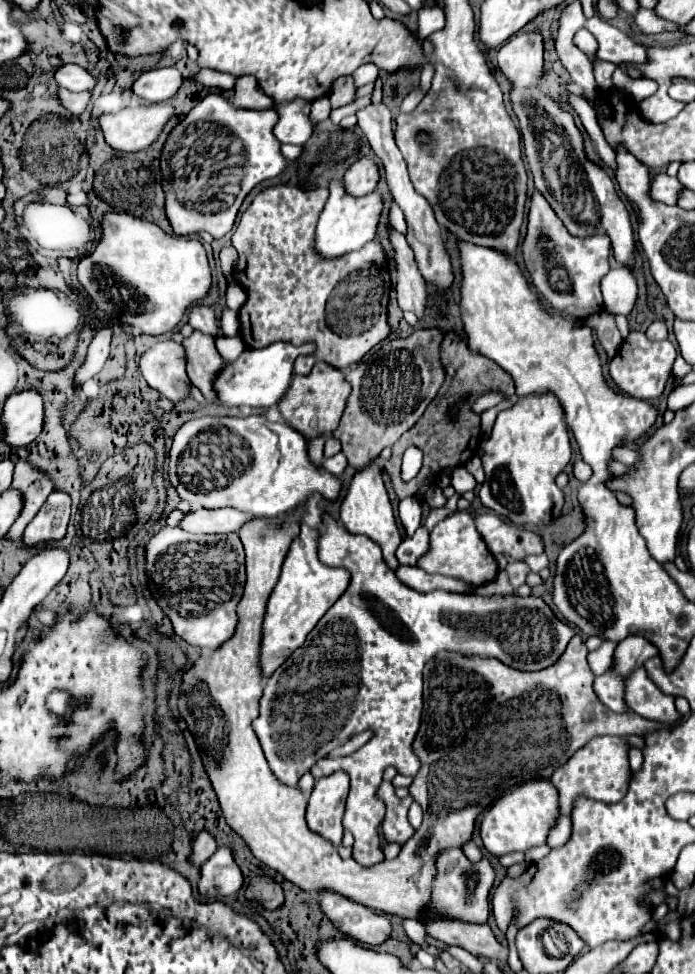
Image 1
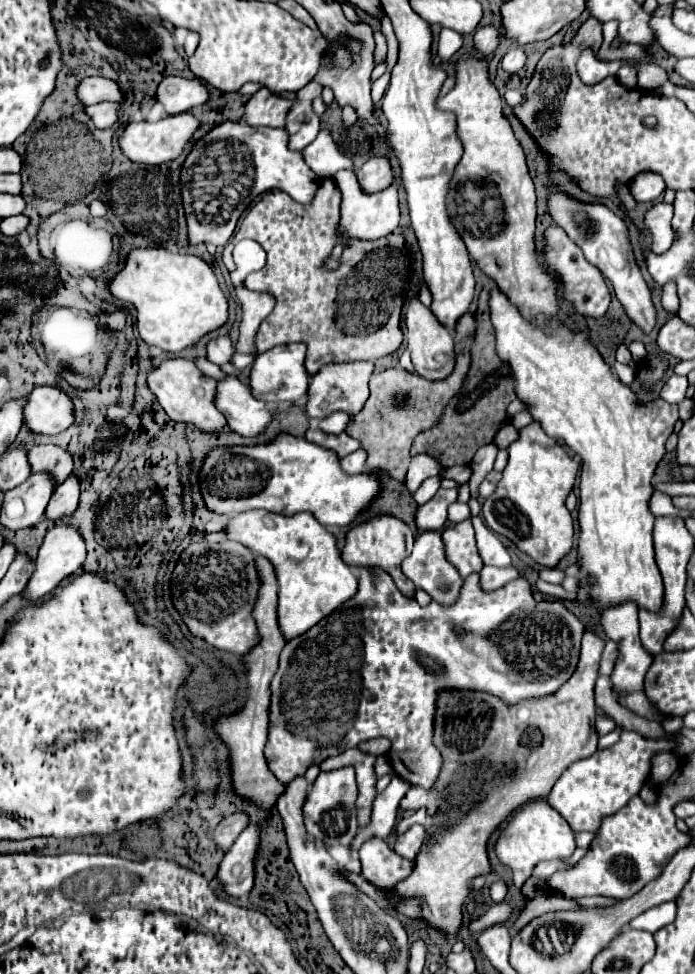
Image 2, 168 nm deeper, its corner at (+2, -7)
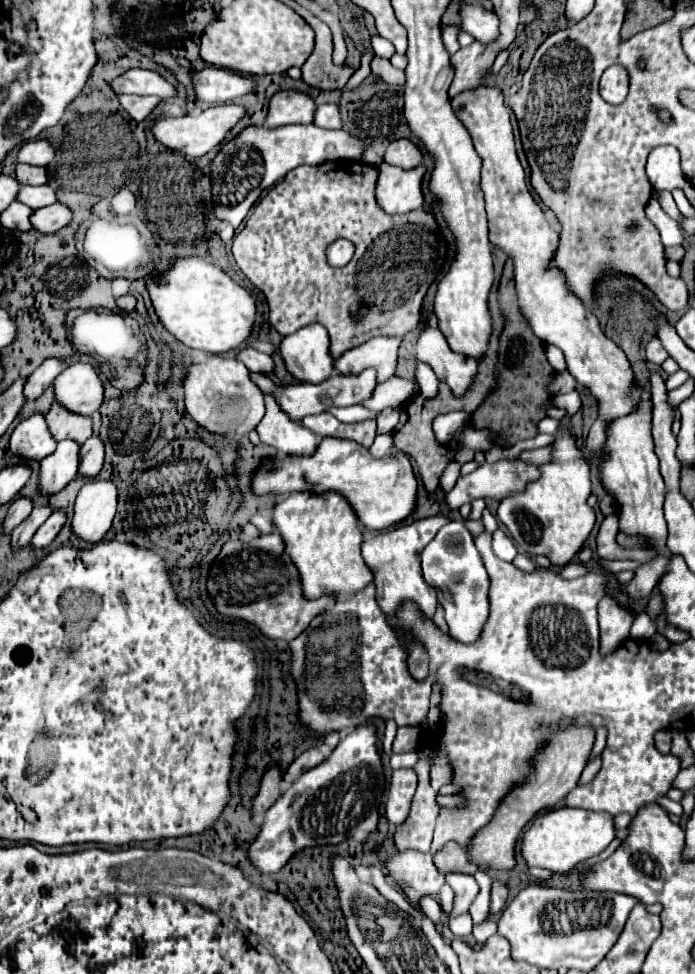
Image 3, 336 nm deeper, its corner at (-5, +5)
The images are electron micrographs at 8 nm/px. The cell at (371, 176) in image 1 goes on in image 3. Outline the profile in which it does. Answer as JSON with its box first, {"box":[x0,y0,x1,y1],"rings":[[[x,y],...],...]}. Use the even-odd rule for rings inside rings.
{"box":[384,139,424,169],"rings":[[[396,139],[390,143],[390,147],[386,149],[384,161],[402,169],[414,169],[422,163],[424,153],[420,151],[418,145],[414,145],[408,139]]]}

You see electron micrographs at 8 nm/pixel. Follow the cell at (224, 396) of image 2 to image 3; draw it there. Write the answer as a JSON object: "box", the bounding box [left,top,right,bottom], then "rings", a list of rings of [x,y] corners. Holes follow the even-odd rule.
{"box":[256,395,320,455],"rings":[[[266,395],[266,415],[256,431],[262,443],[272,445],[282,455],[314,455],[320,445],[320,437],[300,423],[292,423],[270,395]]]}

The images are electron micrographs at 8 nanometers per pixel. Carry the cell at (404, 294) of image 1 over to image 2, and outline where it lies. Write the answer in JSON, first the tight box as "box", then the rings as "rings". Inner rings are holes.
{"box":[405,295,455,381],"rings":[[[413,295],[409,299],[407,311],[405,311],[405,327],[407,327],[407,347],[411,351],[411,361],[413,361],[415,371],[421,377],[427,377],[431,381],[447,377],[447,373],[451,373],[453,363],[455,363],[453,339],[449,331],[439,321],[435,321],[433,311],[419,301],[419,295]]]}

